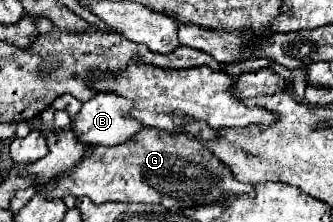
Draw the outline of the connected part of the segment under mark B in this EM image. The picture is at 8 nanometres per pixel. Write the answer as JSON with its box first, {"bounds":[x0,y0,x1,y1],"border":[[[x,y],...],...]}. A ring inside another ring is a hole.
{"bounds":[72,92,144,146],"border":[[[100,92],[96,94],[92,100],[84,102],[76,120],[72,120],[72,130],[78,132],[78,140],[82,140],[84,144],[102,144],[102,146],[118,146],[128,142],[132,136],[136,136],[136,132],[144,130],[144,124],[136,118],[130,116],[130,110],[134,108],[132,100],[112,94],[112,92]]]}

